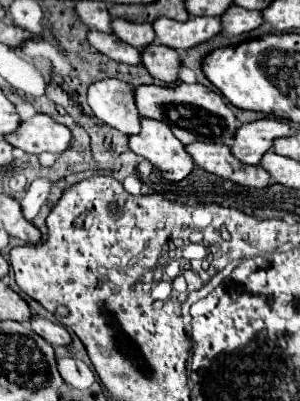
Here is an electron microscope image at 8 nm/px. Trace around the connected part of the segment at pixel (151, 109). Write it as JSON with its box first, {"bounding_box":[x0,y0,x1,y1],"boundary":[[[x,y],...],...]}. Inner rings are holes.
{"bounding_box":[134,83,236,145],"boundary":[[[178,83],[176,87],[138,85],[134,87],[134,101],[142,117],[150,117],[166,123],[184,145],[194,141],[232,145],[232,135],[236,131],[236,117],[228,109],[224,99],[202,83],[194,83],[194,85]]]}

